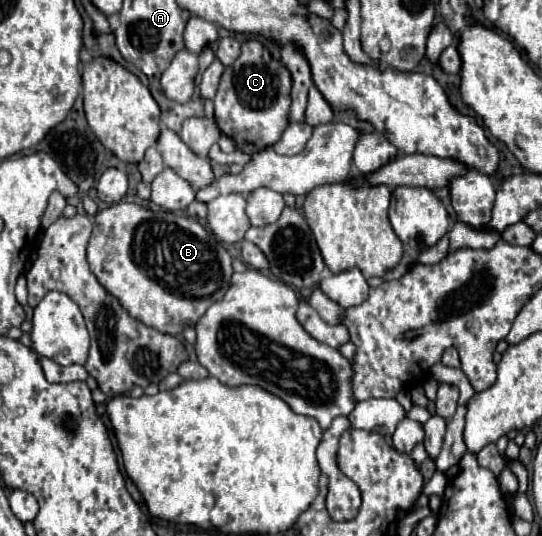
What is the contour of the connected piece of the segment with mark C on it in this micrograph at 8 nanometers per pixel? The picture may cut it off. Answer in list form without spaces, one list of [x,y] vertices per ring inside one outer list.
[[[247,39],[241,45],[241,55],[229,67],[225,67],[215,103],[215,121],[221,133],[231,137],[243,153],[255,155],[261,149],[271,147],[289,125],[291,107],[291,73],[289,69],[271,57],[267,47],[259,39]]]

